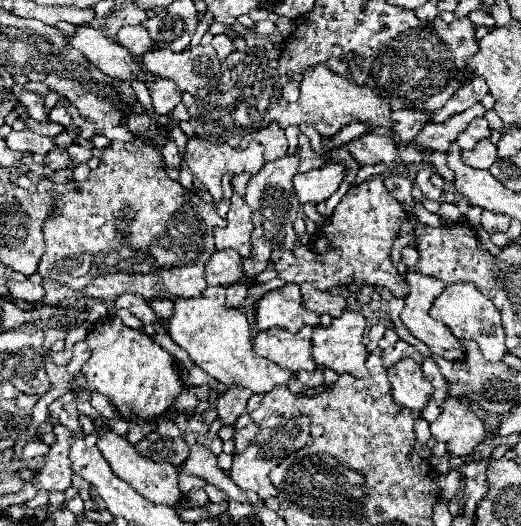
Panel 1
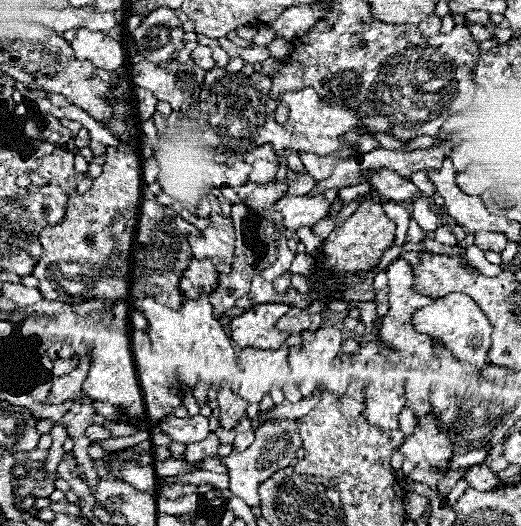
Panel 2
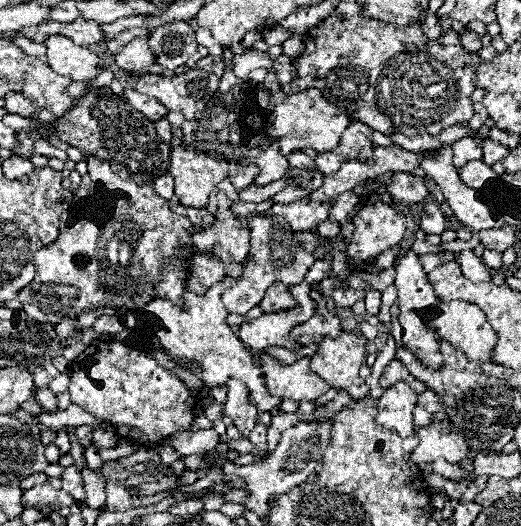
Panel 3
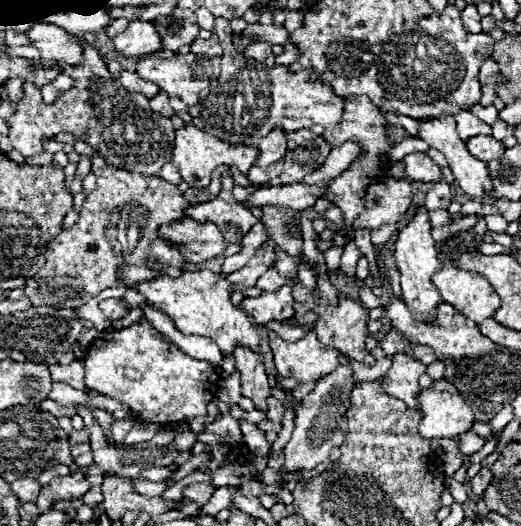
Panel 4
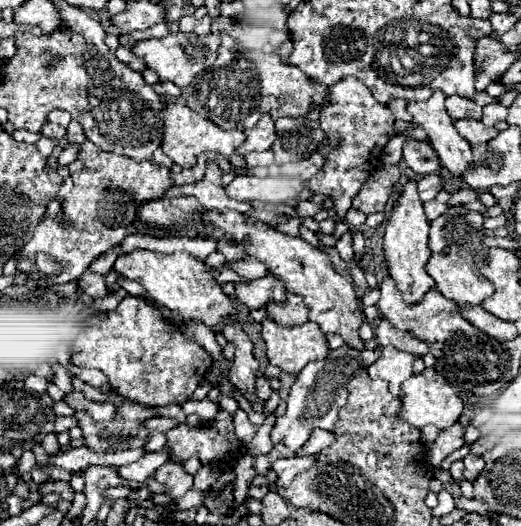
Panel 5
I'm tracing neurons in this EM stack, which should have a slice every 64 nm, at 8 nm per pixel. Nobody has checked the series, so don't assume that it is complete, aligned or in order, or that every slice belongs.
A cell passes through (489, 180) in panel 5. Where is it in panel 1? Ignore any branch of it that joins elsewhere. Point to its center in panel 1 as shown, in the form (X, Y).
(520, 173)

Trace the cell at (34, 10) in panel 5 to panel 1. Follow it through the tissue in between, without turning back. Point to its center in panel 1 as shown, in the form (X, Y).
(110, 58)

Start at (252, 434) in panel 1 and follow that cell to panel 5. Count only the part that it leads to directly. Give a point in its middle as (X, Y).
(263, 390)

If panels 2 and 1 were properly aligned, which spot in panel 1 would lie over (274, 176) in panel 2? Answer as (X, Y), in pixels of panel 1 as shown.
(283, 155)

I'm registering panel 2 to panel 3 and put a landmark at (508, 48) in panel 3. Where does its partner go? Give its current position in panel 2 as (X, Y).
(512, 40)

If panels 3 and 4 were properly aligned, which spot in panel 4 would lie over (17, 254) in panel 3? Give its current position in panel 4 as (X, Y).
(27, 247)

